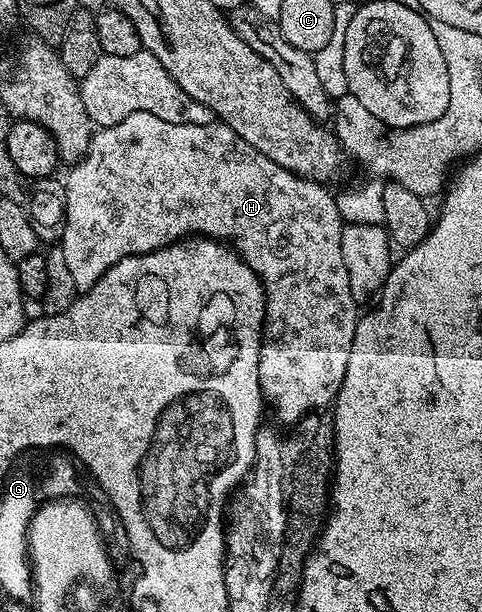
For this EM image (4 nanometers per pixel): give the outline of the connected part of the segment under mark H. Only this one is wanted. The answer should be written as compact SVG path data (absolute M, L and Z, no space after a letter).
M132 113L132 117L124 117L111 127L95 130L94 140L90 143L88 153L78 163L69 168L64 178L66 189L66 224L60 240L60 250L64 253L64 261L72 273L72 281L76 281L76 289L85 293L116 261L133 255L143 255L176 243L180 239L205 237L219 241L228 241L229 246L247 265L258 274L262 288L266 294L266 320L262 326L262 348L260 349L260 389L267 408L274 410L274 415L282 423L301 424L301 419L309 411L317 407L329 408L340 393L344 372L348 370L348 353L352 353L352 337L356 337L356 325L360 318L359 300L352 297L352 289L348 285L348 269L344 269L344 253L340 253L340 237L344 226L340 213L337 212L335 196L329 186L313 183L294 172L278 167L264 153L260 153L248 141L241 139L231 127L221 121L208 125L172 125L172 121L160 121L160 117L152 117L152 113Z

